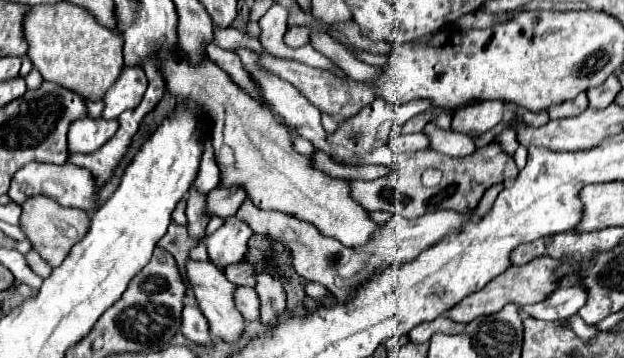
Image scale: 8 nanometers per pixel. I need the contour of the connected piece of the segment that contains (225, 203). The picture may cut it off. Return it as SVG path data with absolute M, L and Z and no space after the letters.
M240 186L216 188L208 194L208 212L220 218L234 216L244 200L246 200L246 190L242 190Z

